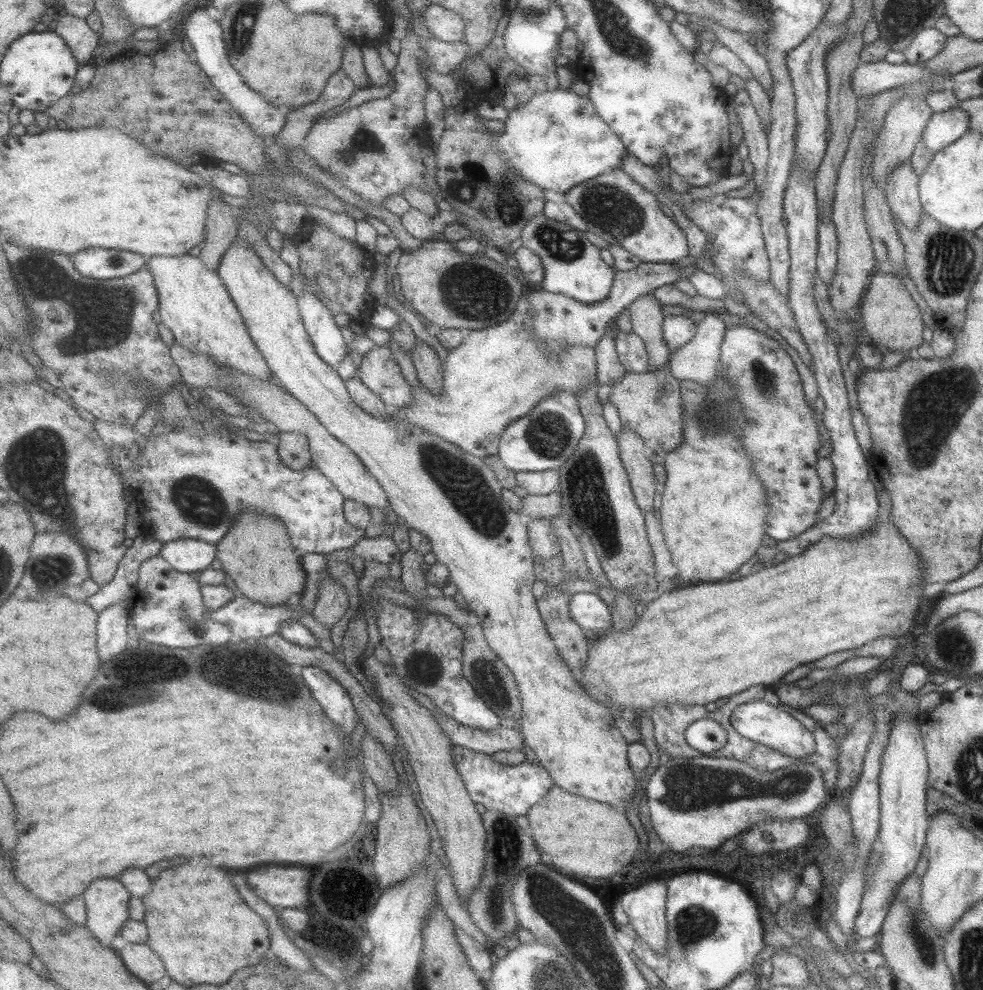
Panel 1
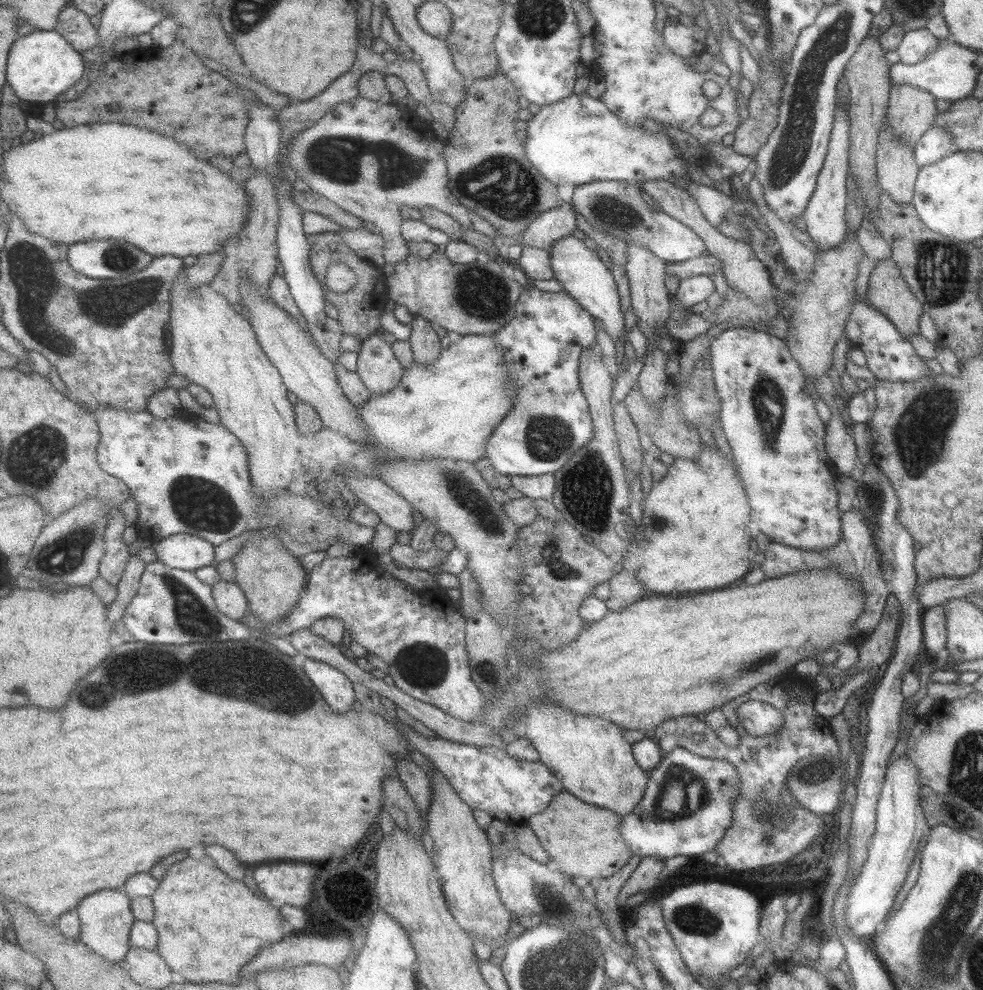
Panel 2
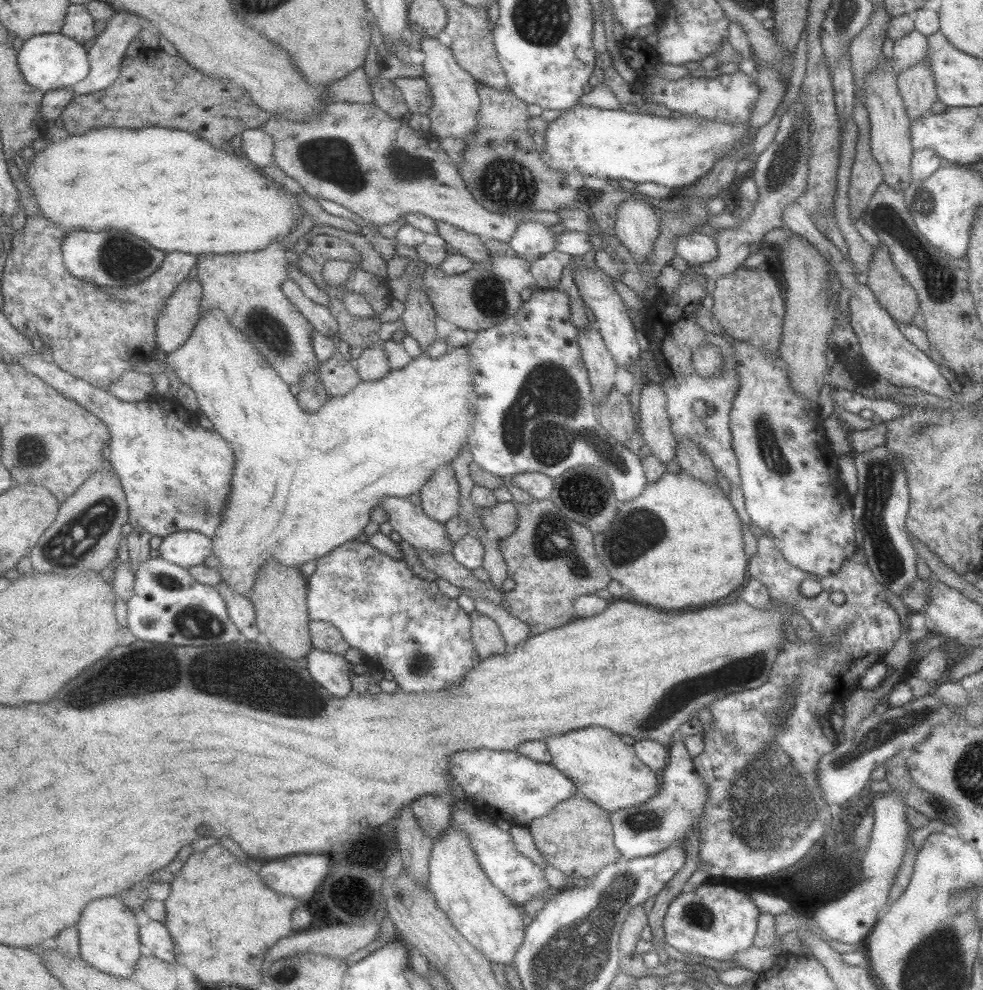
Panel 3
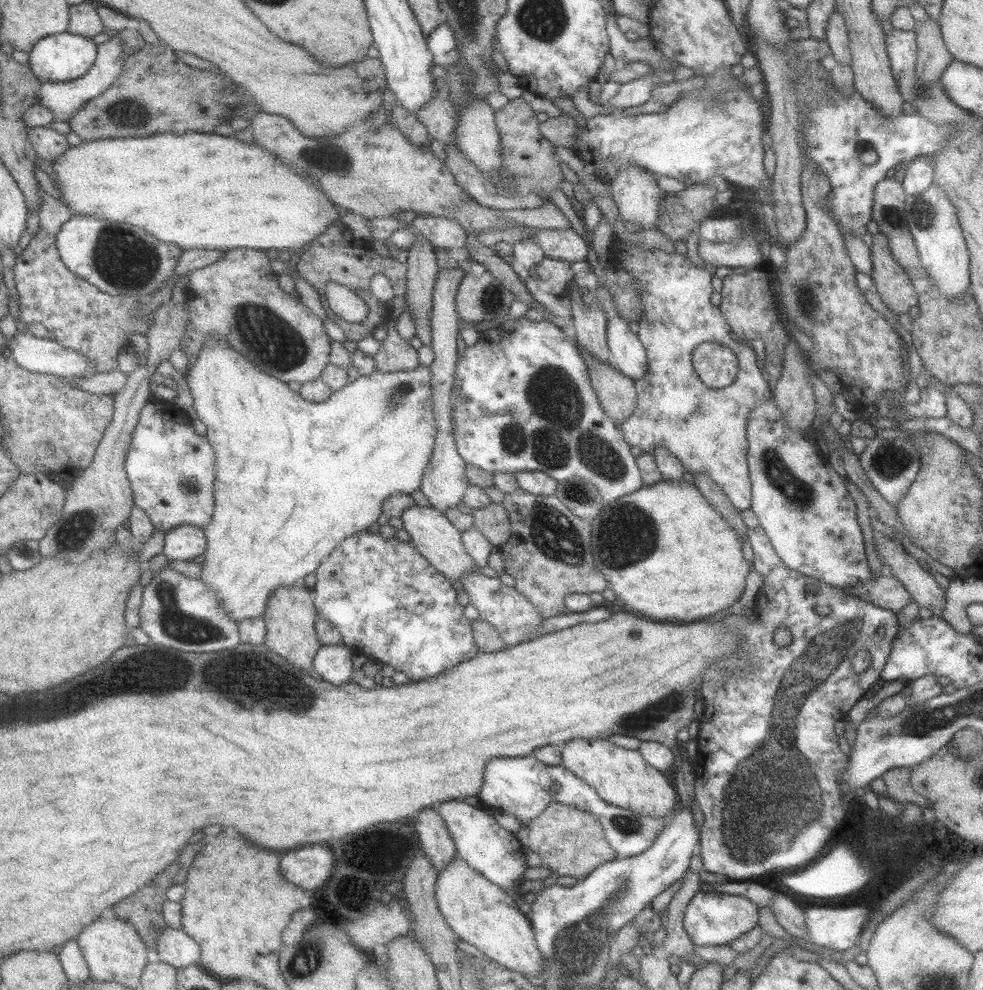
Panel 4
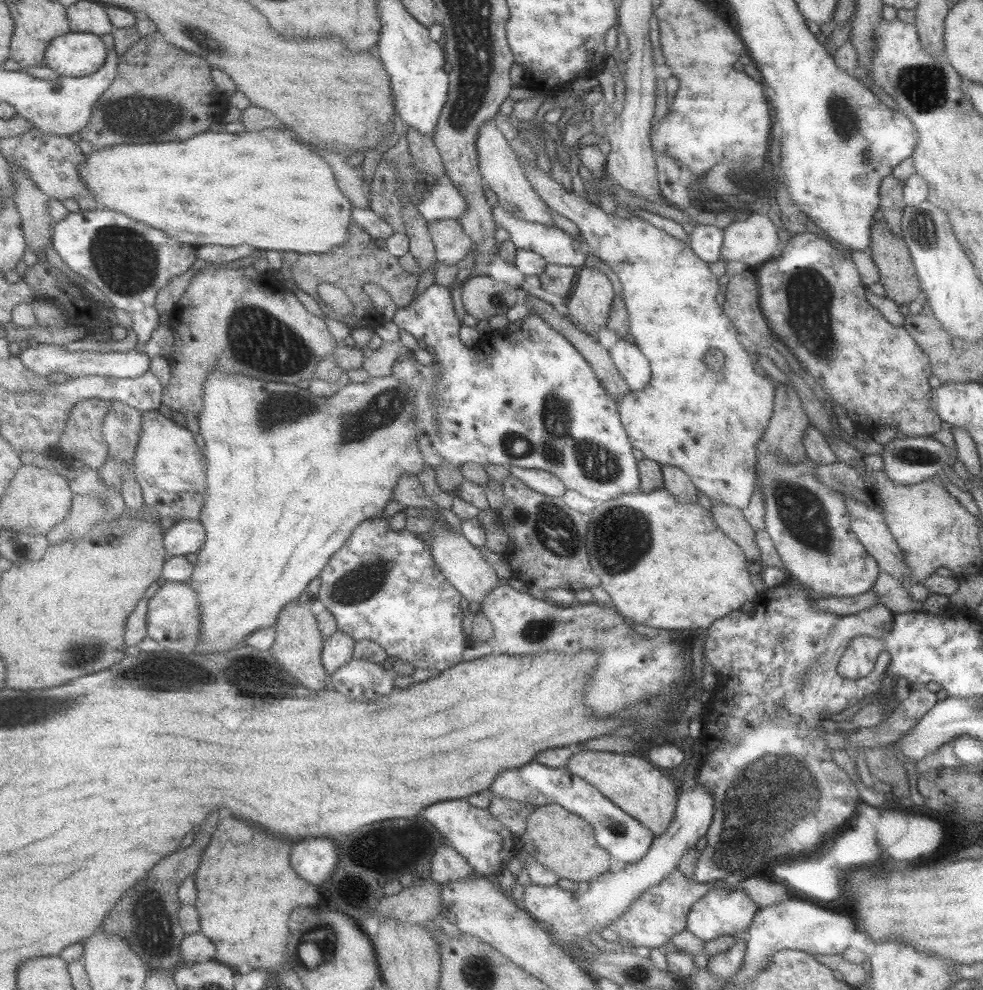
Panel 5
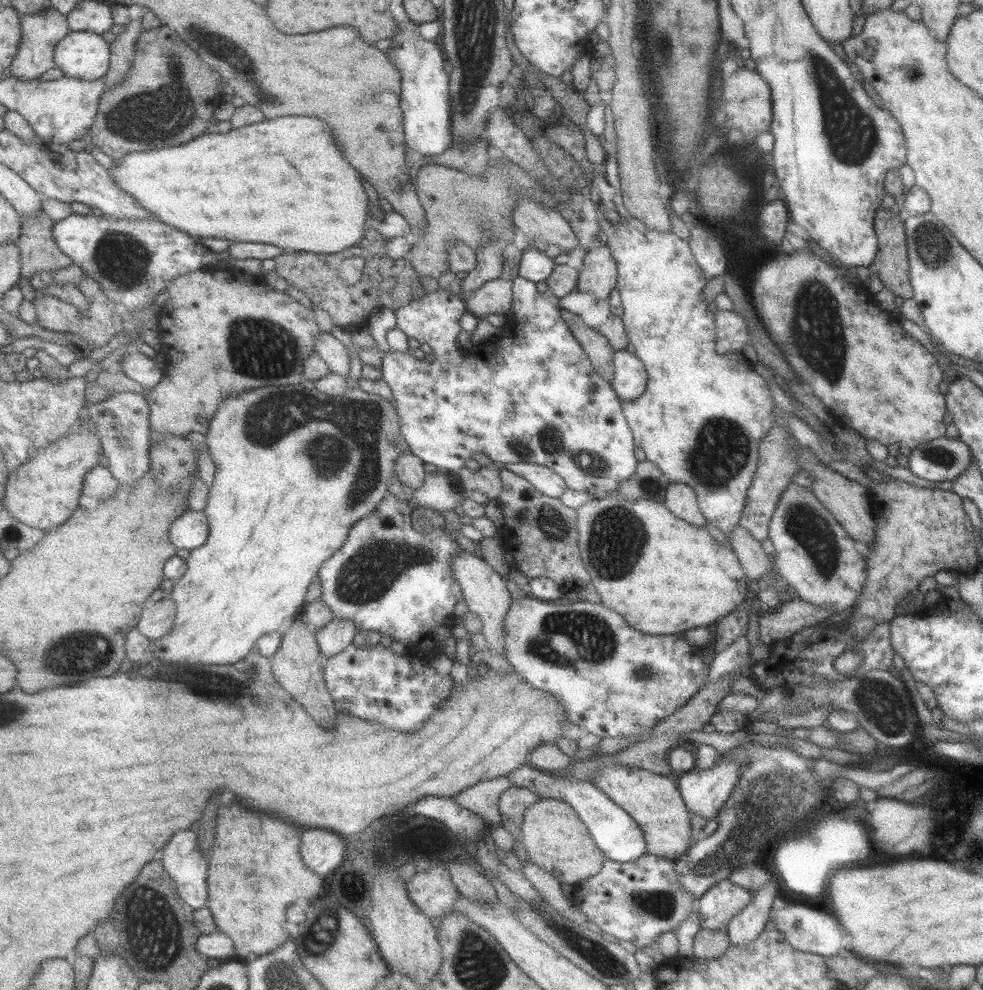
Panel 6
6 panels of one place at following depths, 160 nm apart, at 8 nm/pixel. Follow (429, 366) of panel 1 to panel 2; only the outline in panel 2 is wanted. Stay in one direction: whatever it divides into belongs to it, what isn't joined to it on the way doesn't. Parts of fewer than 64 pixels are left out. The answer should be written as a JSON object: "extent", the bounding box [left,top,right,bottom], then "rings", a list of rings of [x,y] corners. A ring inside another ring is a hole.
{"extent":[410,316,445,366],"rings":[[[413,316],[412,338],[410,340],[414,359],[417,365],[427,366],[437,363],[440,354],[445,350],[441,346],[441,336],[431,326],[431,321]]]}

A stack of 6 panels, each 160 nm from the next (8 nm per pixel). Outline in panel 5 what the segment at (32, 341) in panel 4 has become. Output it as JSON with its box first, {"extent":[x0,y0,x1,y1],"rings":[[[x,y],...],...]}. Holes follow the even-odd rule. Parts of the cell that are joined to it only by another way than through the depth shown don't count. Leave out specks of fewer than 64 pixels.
{"extent":[20,344,151,378],"rings":[[[38,344],[28,346],[20,354],[25,367],[43,377],[79,378],[87,376],[111,376],[117,378],[139,378],[151,368],[151,358],[136,348],[126,352],[117,351],[67,351],[63,345]]]}

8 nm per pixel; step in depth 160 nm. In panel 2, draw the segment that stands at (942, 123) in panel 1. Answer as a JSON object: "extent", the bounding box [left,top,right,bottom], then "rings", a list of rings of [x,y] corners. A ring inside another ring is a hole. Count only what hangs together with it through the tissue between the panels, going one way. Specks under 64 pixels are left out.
{"extent":[914,127,955,168],"rings":[[[929,127],[915,143],[914,161],[918,168],[933,164],[955,151],[952,134],[943,127]]]}

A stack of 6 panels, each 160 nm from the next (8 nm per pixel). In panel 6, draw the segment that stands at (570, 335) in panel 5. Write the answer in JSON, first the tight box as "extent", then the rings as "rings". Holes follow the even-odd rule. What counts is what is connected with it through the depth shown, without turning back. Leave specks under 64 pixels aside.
{"extent":[560,309,614,383],"rings":[[[563,309],[560,310],[560,314],[563,323],[579,343],[583,353],[589,357],[593,371],[609,383],[613,379],[612,354],[614,351],[607,339],[597,330],[585,326],[577,314]]]}

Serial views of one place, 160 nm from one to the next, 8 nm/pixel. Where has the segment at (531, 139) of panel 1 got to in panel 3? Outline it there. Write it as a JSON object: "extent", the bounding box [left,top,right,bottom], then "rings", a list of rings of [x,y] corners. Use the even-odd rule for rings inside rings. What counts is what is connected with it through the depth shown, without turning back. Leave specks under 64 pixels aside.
{"extent":[538,104,746,191],"rings":[[[575,104],[571,106],[565,112],[561,112],[555,120],[548,122],[544,129],[545,137],[545,148],[543,151],[538,153],[540,161],[549,168],[553,170],[558,170],[566,176],[581,176],[587,174],[587,176],[593,176],[595,178],[609,179],[609,180],[618,180],[620,178],[625,178],[625,180],[630,180],[631,182],[637,184],[641,182],[655,182],[655,184],[660,184],[661,186],[667,186],[676,191],[680,187],[687,187],[693,184],[697,179],[701,178],[711,167],[712,164],[720,159],[735,143],[740,141],[741,137],[744,137],[746,132],[746,123],[742,122],[741,124],[725,124],[724,122],[719,121],[707,121],[704,118],[693,118],[691,116],[685,115],[673,115],[669,117],[658,117],[653,114],[647,114],[639,110],[601,110],[599,108],[593,108],[593,106],[579,106]]]}

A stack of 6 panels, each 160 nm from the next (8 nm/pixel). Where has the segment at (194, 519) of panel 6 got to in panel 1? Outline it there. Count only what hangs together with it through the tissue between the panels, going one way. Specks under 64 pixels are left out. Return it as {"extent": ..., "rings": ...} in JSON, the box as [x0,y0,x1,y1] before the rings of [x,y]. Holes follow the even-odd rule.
{"extent":[160,538,218,573],"rings":[[[181,538],[164,543],[160,555],[179,572],[201,573],[218,559],[218,545],[196,538]]]}

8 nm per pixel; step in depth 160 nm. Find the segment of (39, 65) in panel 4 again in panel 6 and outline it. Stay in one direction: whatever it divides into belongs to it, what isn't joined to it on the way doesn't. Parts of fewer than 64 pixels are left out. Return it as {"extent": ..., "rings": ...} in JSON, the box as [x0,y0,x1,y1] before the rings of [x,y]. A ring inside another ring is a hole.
{"extent":[54,31,112,80],"rings":[[[71,31],[56,46],[54,59],[68,77],[97,80],[109,72],[112,46],[96,32]]]}

